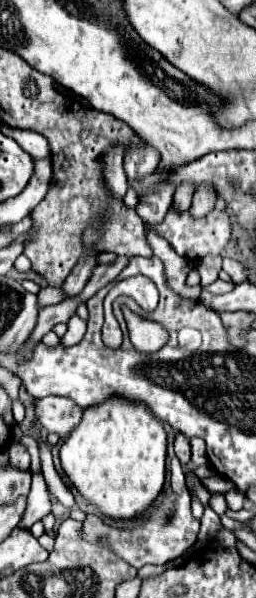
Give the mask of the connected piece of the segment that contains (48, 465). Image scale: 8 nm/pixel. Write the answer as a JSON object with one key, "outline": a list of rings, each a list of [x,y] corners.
{"outline":[[[39,443],[39,449],[41,449],[41,463],[43,463],[43,477],[45,477],[45,483],[47,483],[47,489],[49,493],[67,509],[73,509],[75,507],[75,497],[71,493],[71,489],[65,485],[65,481],[61,479],[61,475],[57,473],[55,465],[53,465],[53,459],[51,459],[51,449],[49,445],[45,443]]]}

